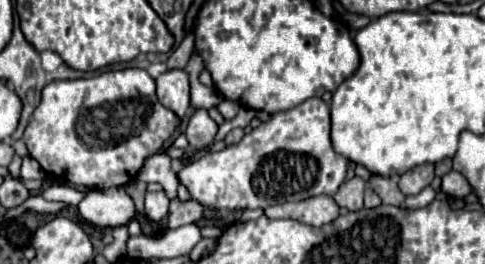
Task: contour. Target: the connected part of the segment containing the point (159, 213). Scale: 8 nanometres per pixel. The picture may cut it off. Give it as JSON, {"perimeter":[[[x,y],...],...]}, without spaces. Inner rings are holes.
{"perimeter":[[[164,190],[146,192],[146,200],[144,200],[144,204],[146,204],[146,216],[150,220],[154,220],[154,222],[166,218],[166,214],[168,214],[168,202],[170,200],[168,200],[168,196],[166,196]]]}

